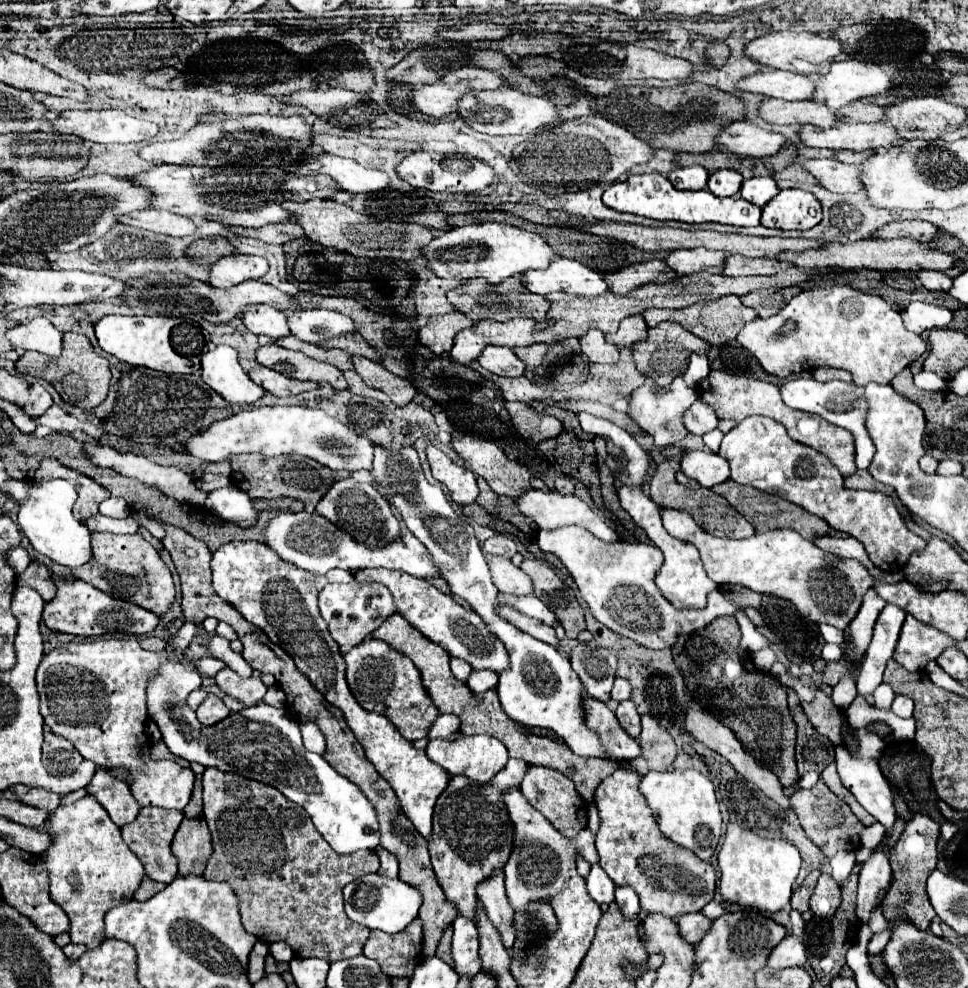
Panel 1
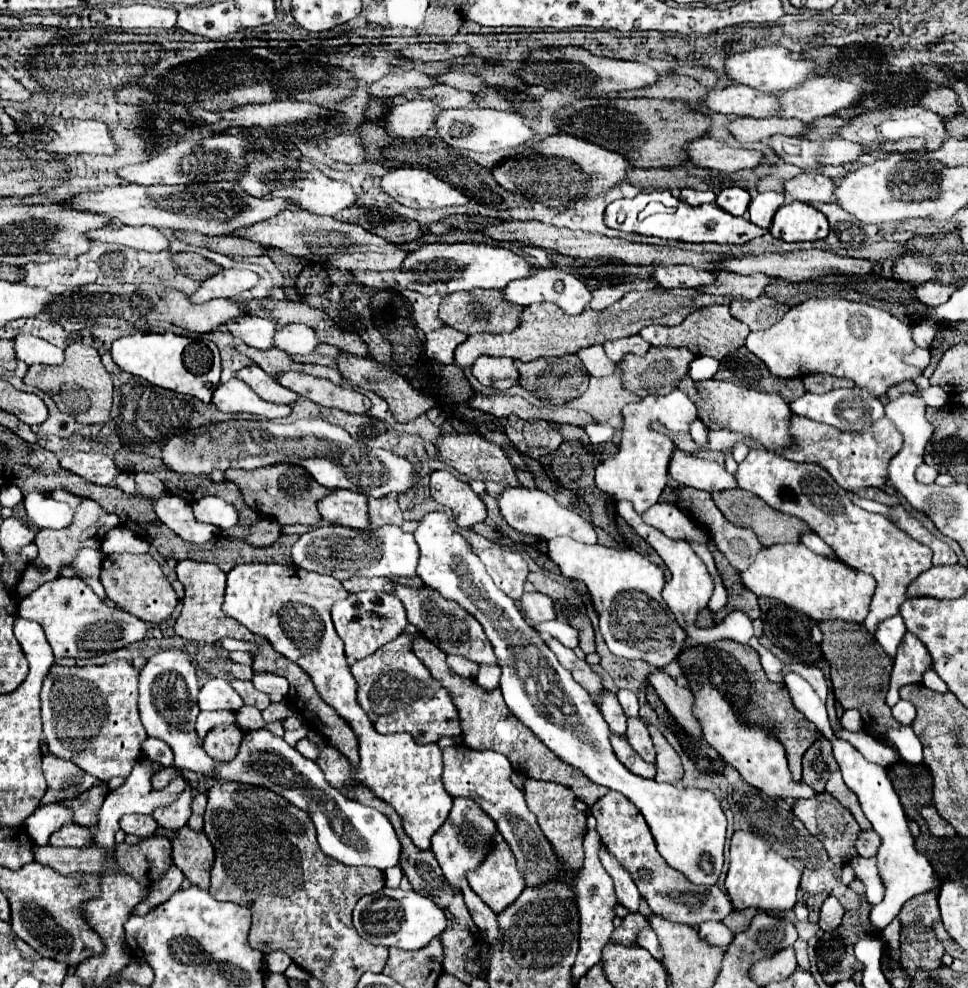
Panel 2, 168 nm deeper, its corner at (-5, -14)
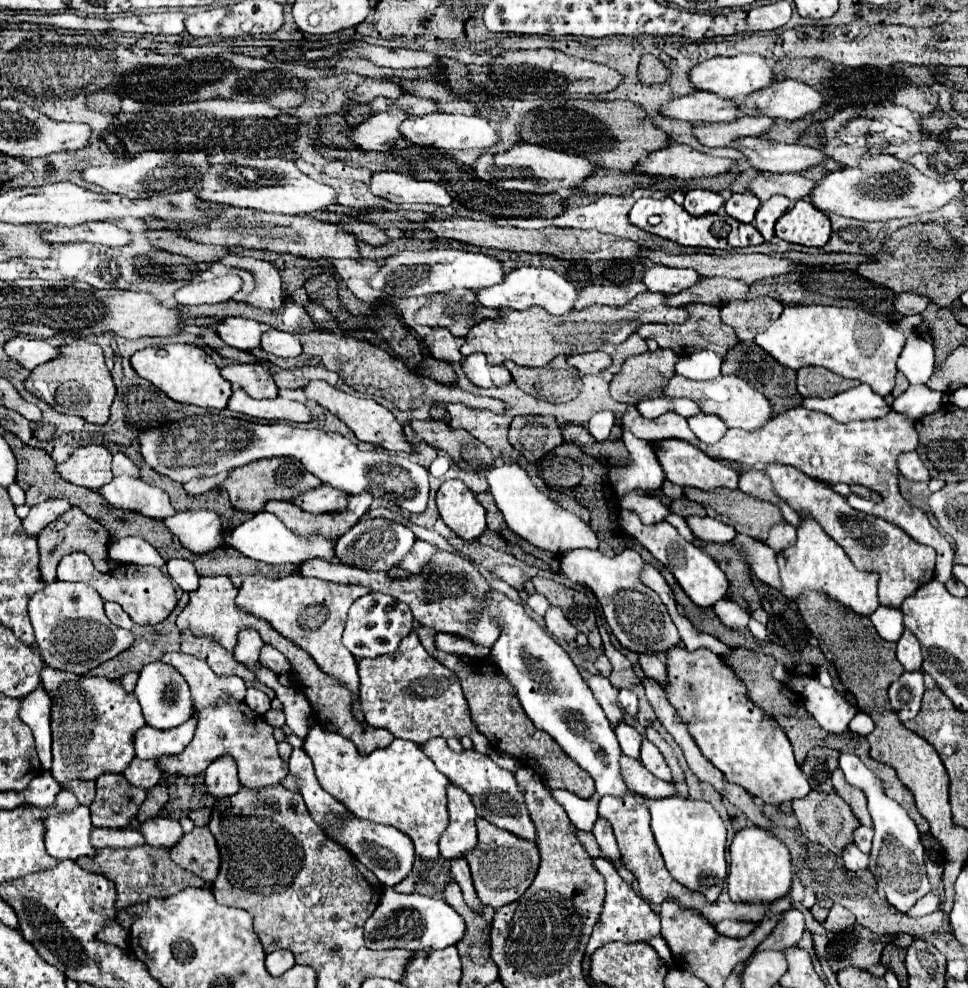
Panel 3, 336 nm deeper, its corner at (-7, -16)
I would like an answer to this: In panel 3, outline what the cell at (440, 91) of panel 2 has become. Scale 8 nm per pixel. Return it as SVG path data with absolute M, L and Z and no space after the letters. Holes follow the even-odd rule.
M402 94L396 102L396 106L402 106L406 108L410 114L428 114L428 112L436 112L438 106L434 100L426 100L426 98L418 98L418 96L412 96L412 94Z

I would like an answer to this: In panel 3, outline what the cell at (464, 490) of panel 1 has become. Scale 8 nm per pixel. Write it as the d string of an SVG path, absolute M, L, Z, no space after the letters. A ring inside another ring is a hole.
M446 480L436 494L436 504L442 520L462 540L478 540L486 532L484 508L462 480Z

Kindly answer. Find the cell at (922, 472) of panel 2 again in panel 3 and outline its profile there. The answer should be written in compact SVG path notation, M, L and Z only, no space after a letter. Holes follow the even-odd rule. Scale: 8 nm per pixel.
M904 452L902 456L898 456L898 468L900 468L900 472L902 472L908 480L916 480L916 482L920 482L920 480L930 480L928 470L924 468L924 464L922 464L922 460L918 458L916 452Z

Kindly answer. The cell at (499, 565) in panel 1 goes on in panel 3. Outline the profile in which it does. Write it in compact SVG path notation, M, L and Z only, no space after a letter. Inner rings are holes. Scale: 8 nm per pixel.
M550 608L544 616L544 622L546 622L546 630L556 638L556 640L562 640L562 642L574 642L574 636L578 636L578 630L566 620L566 616L562 614L560 608Z

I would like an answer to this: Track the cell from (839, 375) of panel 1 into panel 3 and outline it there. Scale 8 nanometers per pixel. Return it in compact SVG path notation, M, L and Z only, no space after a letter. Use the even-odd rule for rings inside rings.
M804 366L796 374L798 374L796 388L804 398L810 398L810 396L828 398L860 384L858 380L846 380L822 366Z

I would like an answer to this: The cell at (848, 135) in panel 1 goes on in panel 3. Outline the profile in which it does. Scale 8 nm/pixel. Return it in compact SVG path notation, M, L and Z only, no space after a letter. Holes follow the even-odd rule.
M760 136L738 140L734 146L744 154L748 164L760 172L802 172L826 160L824 152L818 148L780 144Z

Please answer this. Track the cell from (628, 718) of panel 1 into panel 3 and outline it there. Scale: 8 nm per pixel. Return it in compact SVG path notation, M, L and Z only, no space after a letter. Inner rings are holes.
M644 740L644 742L642 742L640 762L642 762L654 776L658 776L660 780L672 782L672 774L670 774L670 768L668 768L664 756L660 754L660 750L658 750L650 740Z

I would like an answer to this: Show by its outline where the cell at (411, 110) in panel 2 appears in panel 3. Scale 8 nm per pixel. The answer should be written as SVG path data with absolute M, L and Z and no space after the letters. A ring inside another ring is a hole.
M394 106L394 108L386 110L386 112L372 114L362 124L354 126L352 132L348 134L348 138L352 140L352 144L356 144L358 148L362 148L366 152L368 150L386 152L400 138L398 126L406 118L408 118L408 114L402 108Z

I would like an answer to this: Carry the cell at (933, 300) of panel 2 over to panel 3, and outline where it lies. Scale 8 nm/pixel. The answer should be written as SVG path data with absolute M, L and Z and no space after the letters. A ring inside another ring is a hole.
M912 292L898 294L896 300L894 300L894 308L896 308L896 312L900 312L900 314L920 314L920 312L926 310L928 304L930 304L928 298L918 296L918 294L912 294Z

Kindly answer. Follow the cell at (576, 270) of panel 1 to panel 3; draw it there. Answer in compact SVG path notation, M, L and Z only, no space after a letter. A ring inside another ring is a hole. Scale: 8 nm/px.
M522 266L522 268L514 268L510 270L502 284L494 284L490 288L480 288L476 290L478 302L484 304L486 308L512 308L512 310L526 310L530 306L542 306L546 308L550 314L562 316L566 312L570 312L574 308L576 302L576 288L564 280L560 274L556 274L554 270L548 268L534 268L534 266Z

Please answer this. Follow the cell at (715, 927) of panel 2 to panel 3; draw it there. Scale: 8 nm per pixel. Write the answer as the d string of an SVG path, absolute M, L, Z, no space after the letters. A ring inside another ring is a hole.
M722 920L716 924L716 930L730 938L744 938L756 928L754 922L740 922L740 920Z

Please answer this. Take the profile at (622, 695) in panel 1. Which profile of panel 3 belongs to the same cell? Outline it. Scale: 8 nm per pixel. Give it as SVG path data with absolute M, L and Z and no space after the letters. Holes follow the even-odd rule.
M620 690L618 702L620 702L620 706L622 706L630 716L634 716L634 714L638 712L638 698L636 698L634 692L630 692L630 690Z

